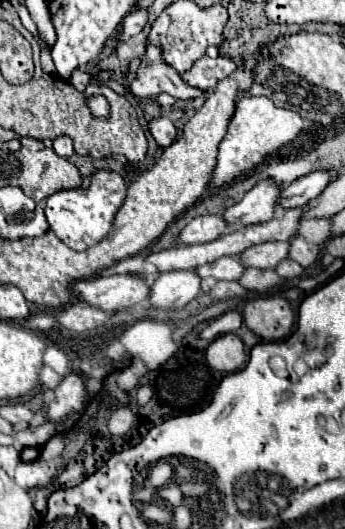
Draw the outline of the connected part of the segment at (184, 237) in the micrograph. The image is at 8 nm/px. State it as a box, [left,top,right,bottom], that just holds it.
[181,216,227,244]

